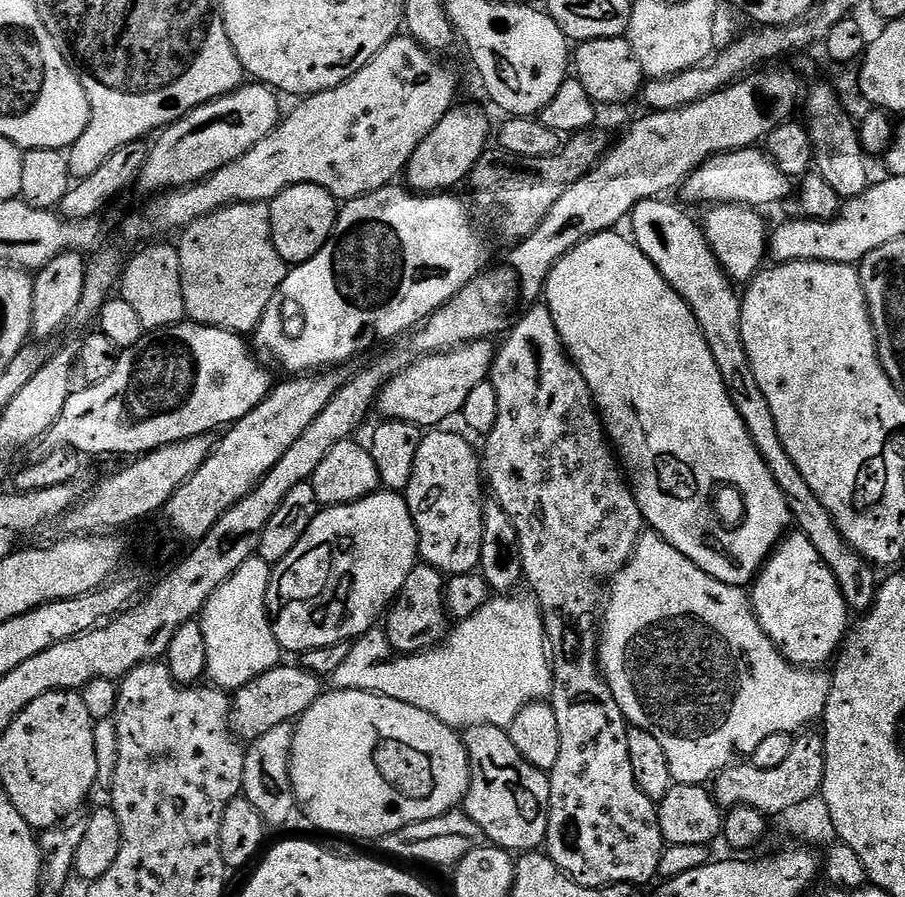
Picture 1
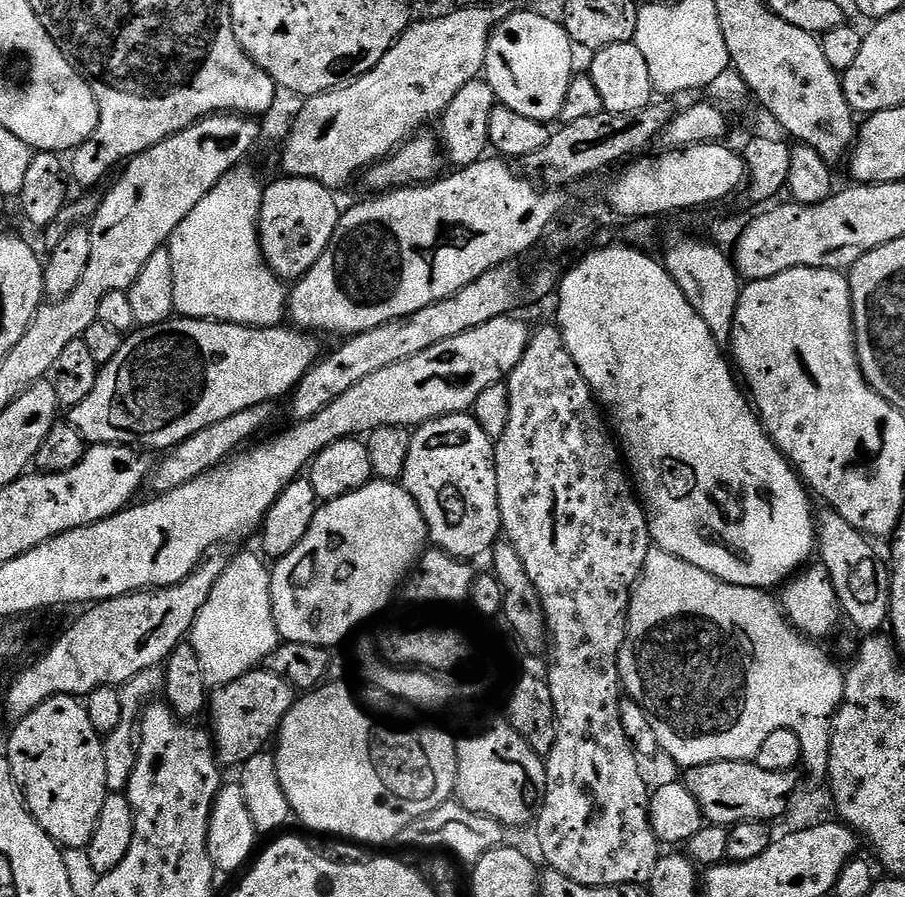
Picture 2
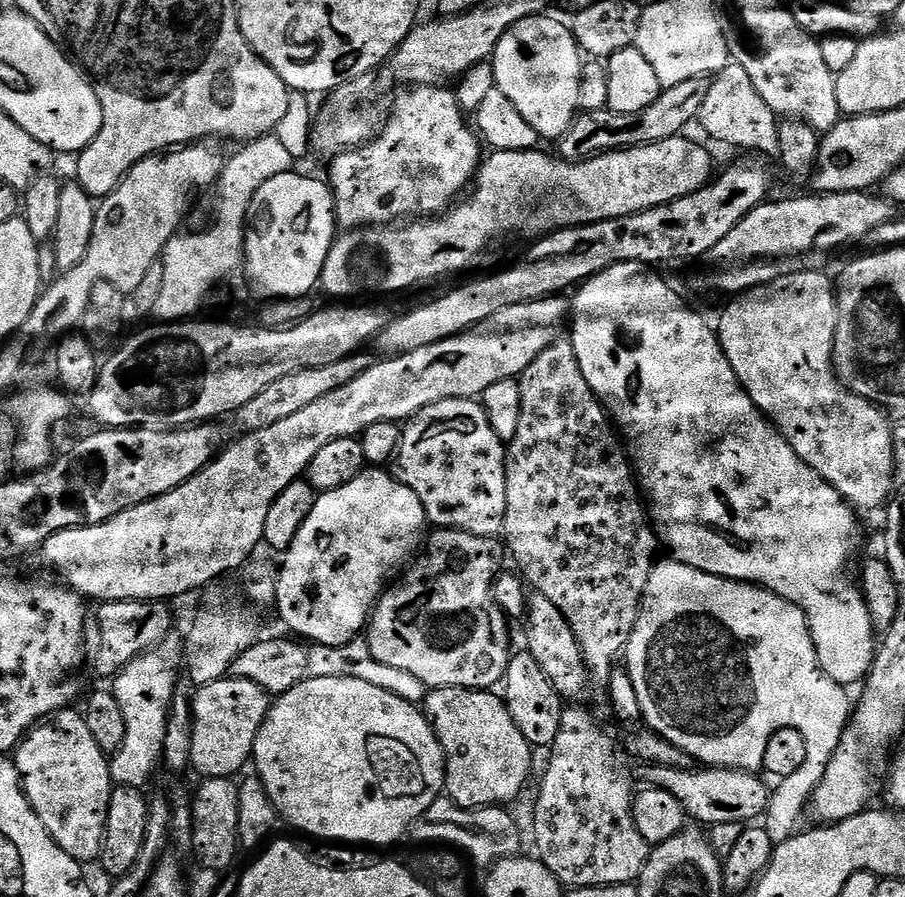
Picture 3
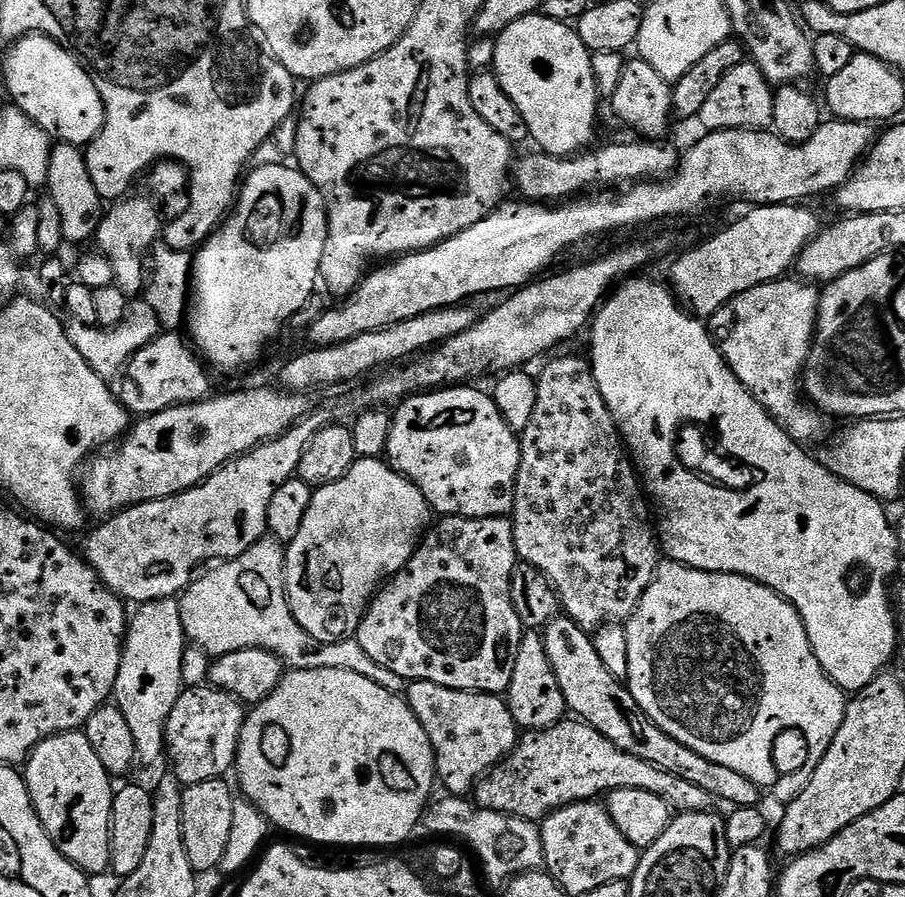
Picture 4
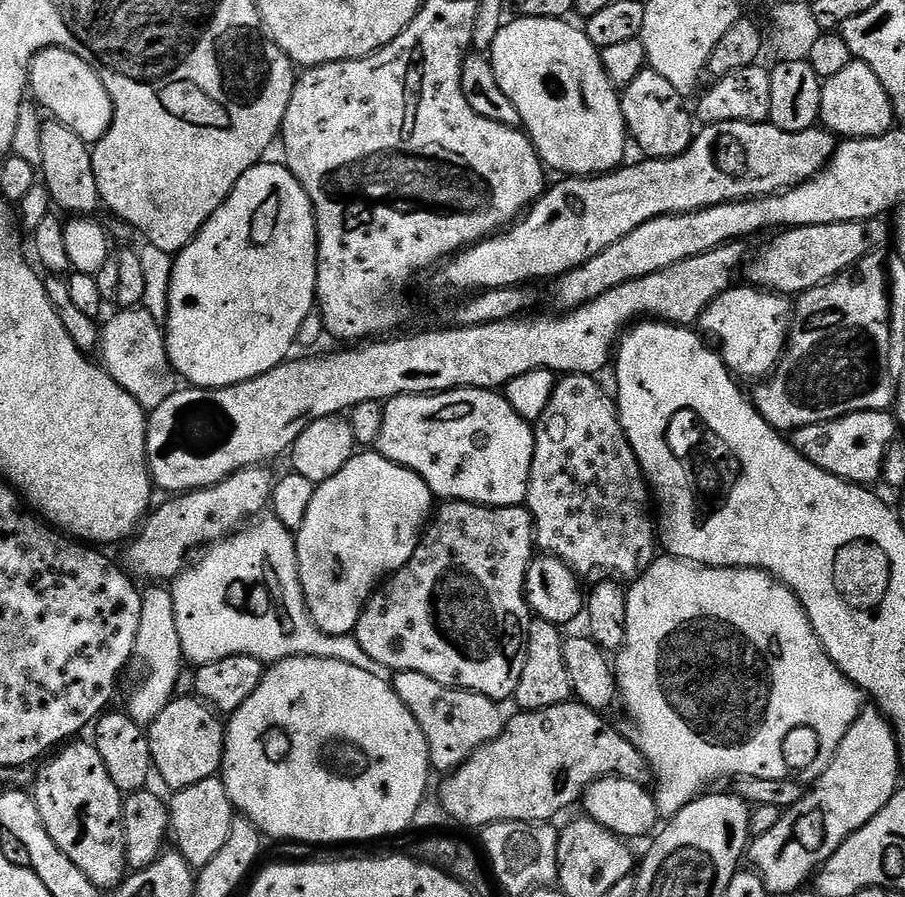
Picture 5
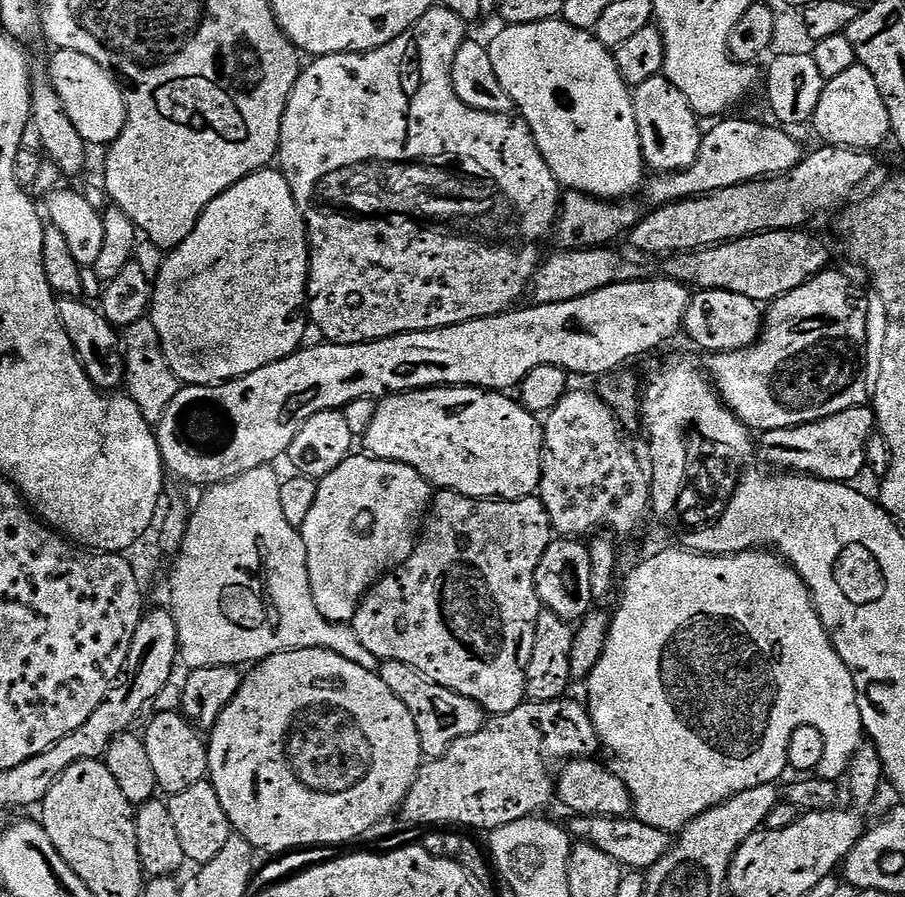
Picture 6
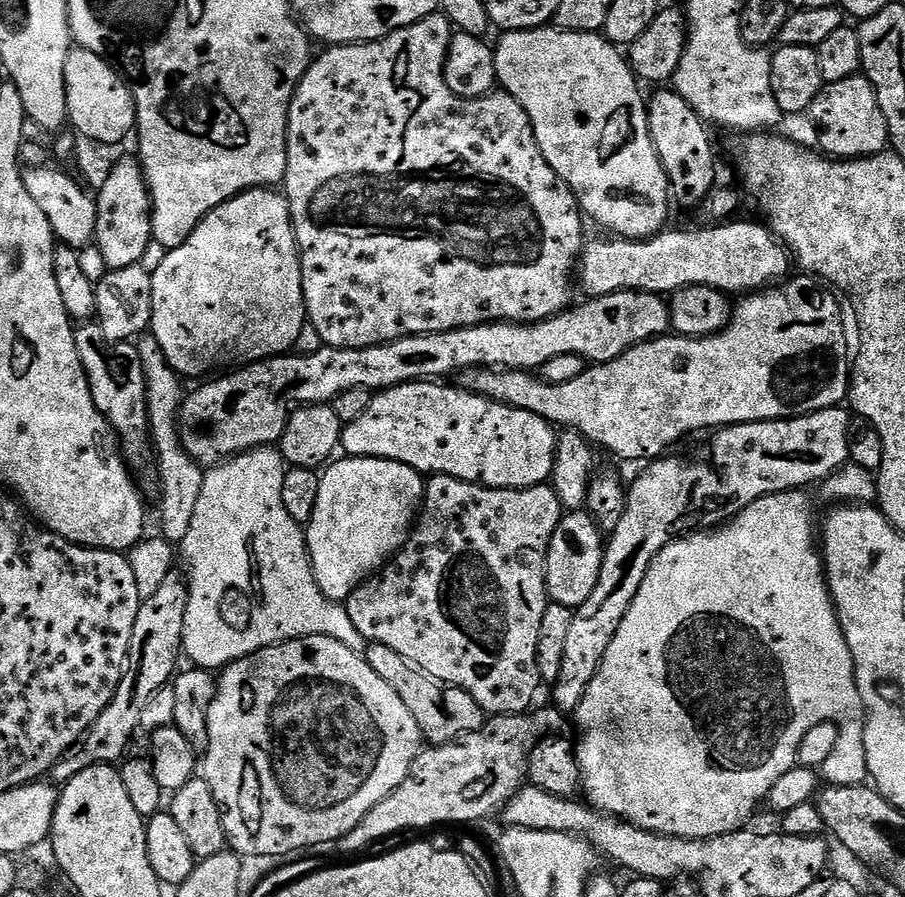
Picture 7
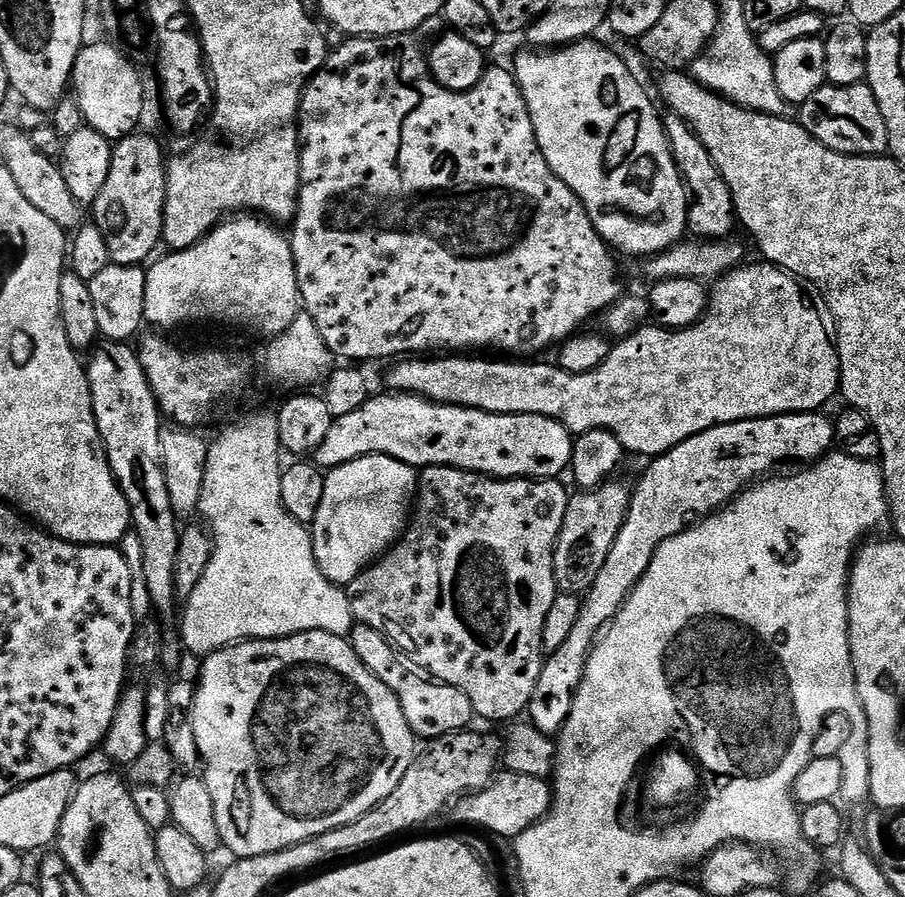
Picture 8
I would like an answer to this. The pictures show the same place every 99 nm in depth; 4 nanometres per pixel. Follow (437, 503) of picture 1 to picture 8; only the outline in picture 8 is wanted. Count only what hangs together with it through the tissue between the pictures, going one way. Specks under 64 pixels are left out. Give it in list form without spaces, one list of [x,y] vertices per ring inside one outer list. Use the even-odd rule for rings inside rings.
[[[392,392],[388,396],[373,395],[358,410],[350,414],[342,414],[333,419],[329,432],[326,434],[326,442],[318,446],[314,453],[314,460],[321,469],[331,470],[342,466],[346,462],[354,462],[363,456],[389,456],[398,462],[406,462],[411,468],[423,470],[434,466],[446,466],[447,468],[461,468],[467,472],[477,472],[483,476],[494,476],[497,480],[551,480],[560,478],[569,471],[572,463],[572,441],[573,433],[569,432],[566,426],[562,426],[557,420],[551,420],[545,416],[503,416],[497,412],[483,412],[477,408],[459,408],[453,404],[435,404],[433,400],[428,400],[425,396],[416,396],[413,392]]]

